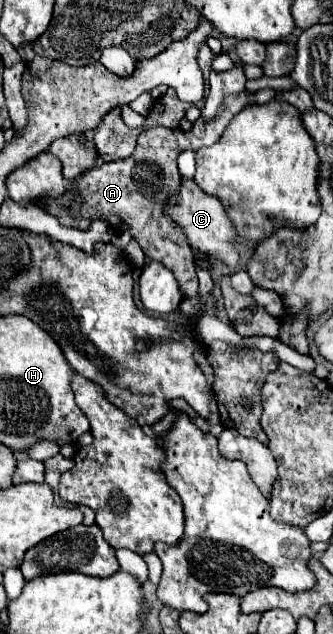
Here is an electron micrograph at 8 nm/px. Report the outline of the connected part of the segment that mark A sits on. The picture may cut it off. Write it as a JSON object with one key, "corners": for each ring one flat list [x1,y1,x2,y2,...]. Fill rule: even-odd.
{"corners":[[247,89,239,95,229,95,227,103,223,103,223,111,215,119,199,117,193,127,187,131,183,129,167,129,167,127,151,127,143,131,137,139,137,147,131,157,119,159,113,163,103,163,101,167,91,167,89,171,81,173,73,183,57,199,45,199,39,203,47,213,55,215,61,225,75,227,75,229,89,229,93,217,105,217,115,231,129,231,141,245,143,253,151,261,163,263,169,271,173,271,175,279,185,297,197,295,197,273,193,267,193,249,187,247,183,231,167,219,163,213,163,201,179,189,179,171,177,171,177,157,187,149,199,149,205,145,213,145,221,135,223,129,229,125,233,115,237,115,243,107,255,103,253,93],[71,203,77,203,79,211,71,215]]}

